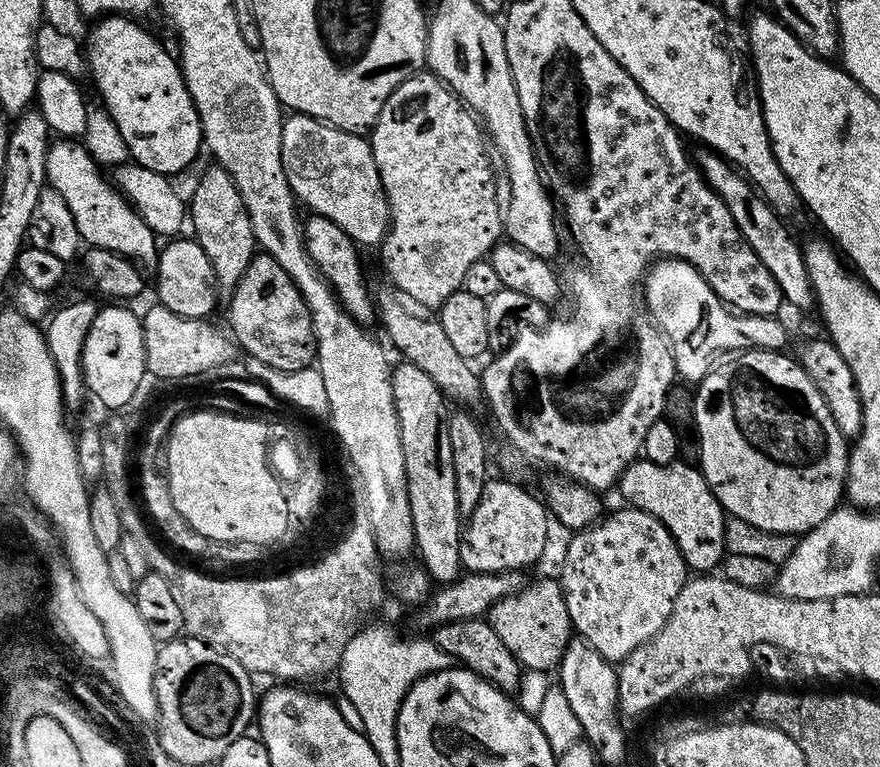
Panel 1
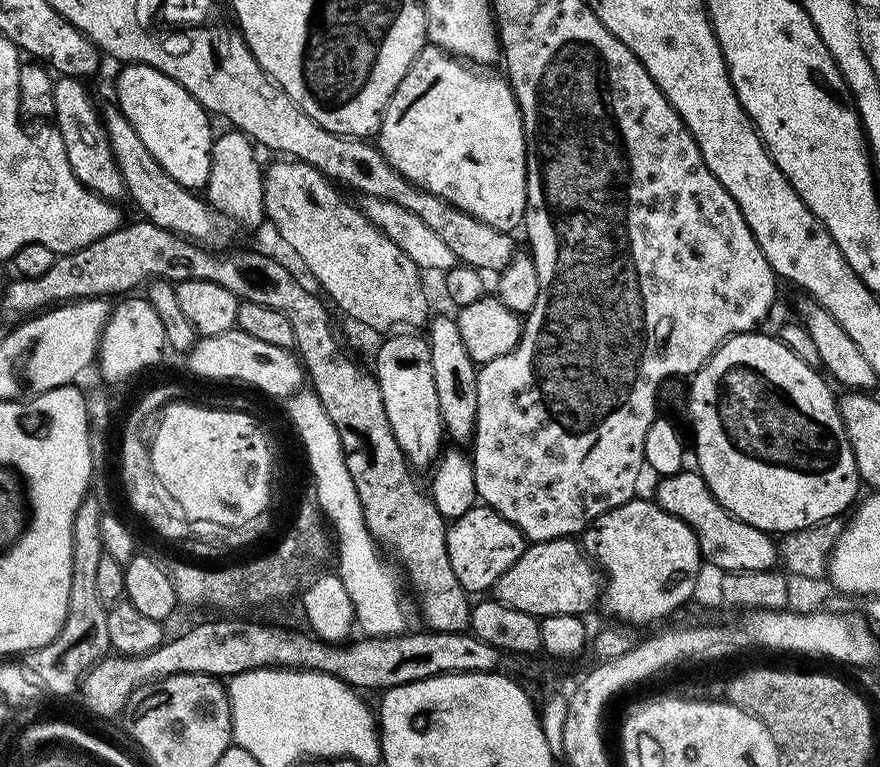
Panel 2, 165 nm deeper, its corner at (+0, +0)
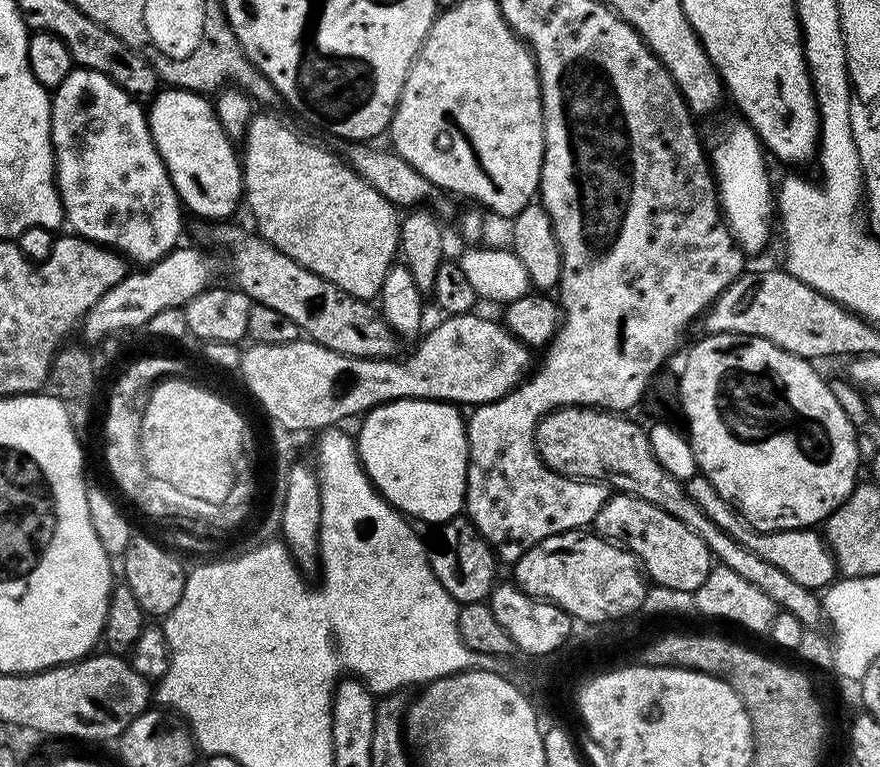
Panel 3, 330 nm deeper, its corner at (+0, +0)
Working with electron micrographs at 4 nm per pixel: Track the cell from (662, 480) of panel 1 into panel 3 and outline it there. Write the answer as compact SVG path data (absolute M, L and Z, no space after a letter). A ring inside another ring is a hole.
M702 474L690 477L686 481L686 487L690 498L698 502L706 518L710 518L722 530L726 530L730 538L734 538L754 554L766 558L766 562L771 562L773 566L778 566L778 570L790 574L794 582L813 590L824 590L837 579L836 560L832 557L827 539L819 531L812 528L786 528L783 532L760 532L751 528L743 516L727 500L720 497L718 490L714 490L714 486Z

